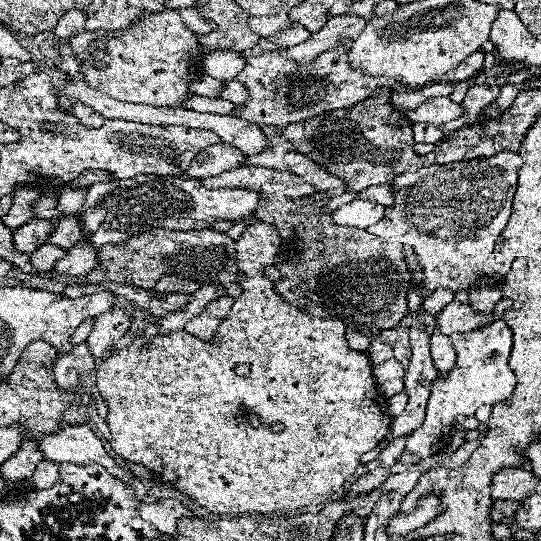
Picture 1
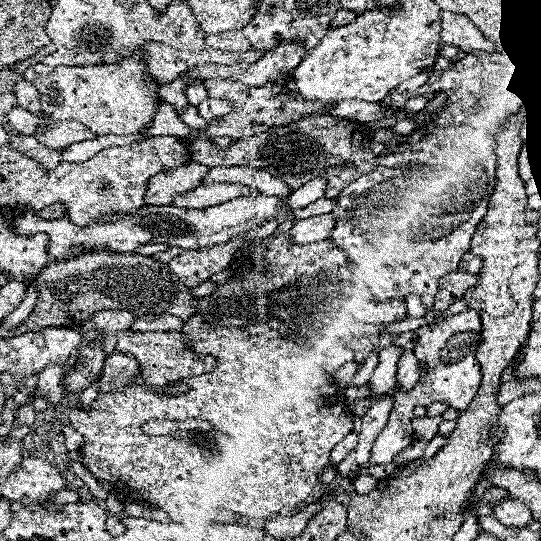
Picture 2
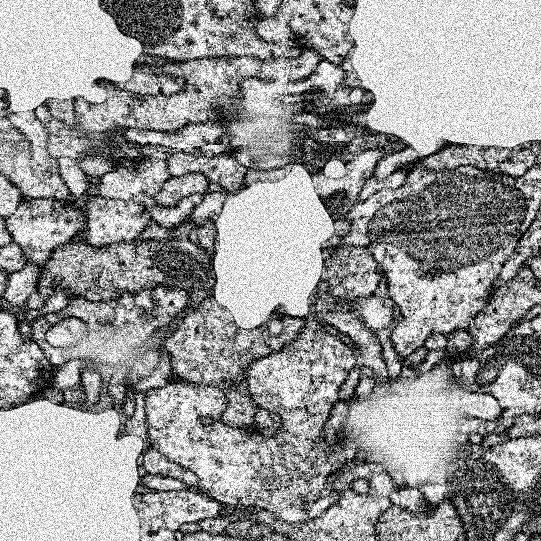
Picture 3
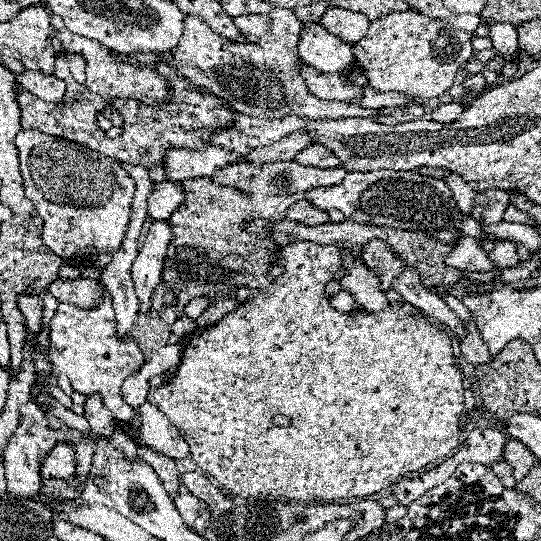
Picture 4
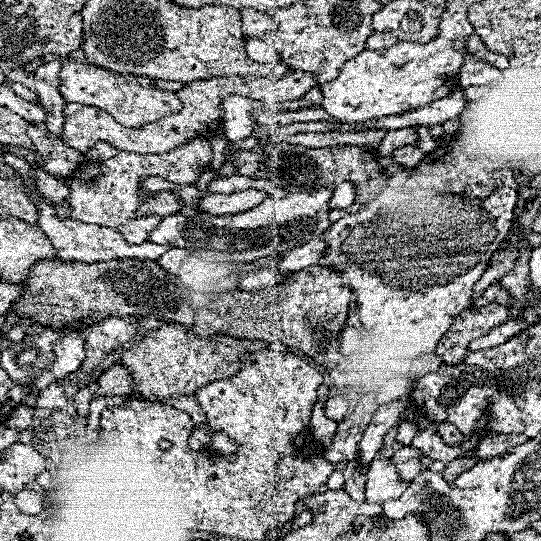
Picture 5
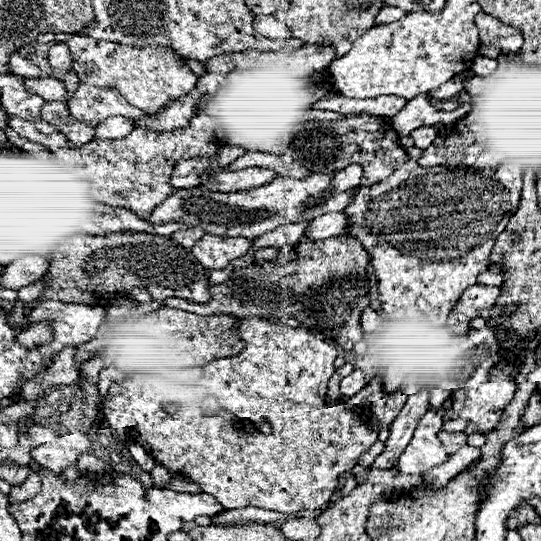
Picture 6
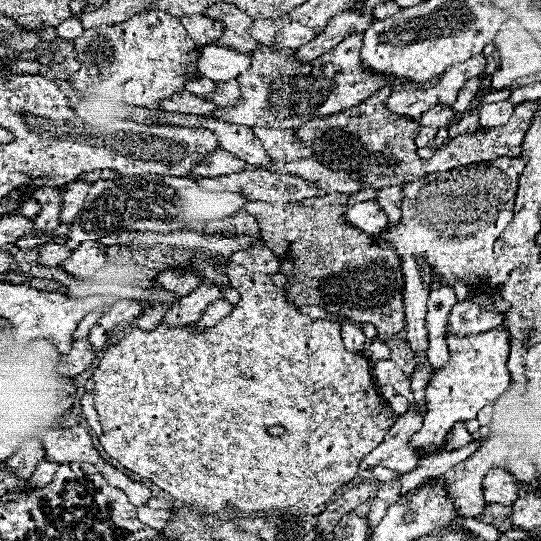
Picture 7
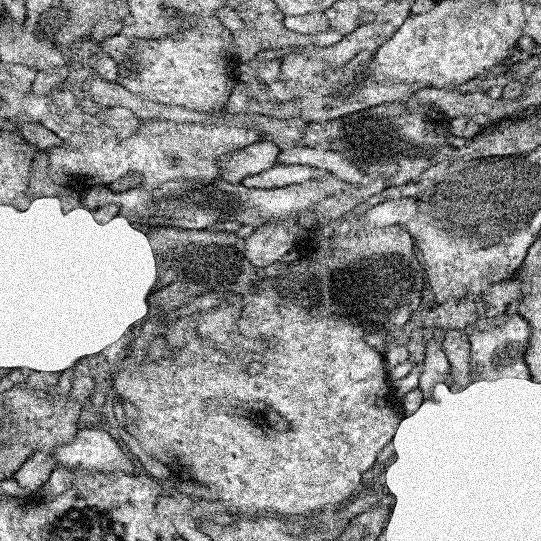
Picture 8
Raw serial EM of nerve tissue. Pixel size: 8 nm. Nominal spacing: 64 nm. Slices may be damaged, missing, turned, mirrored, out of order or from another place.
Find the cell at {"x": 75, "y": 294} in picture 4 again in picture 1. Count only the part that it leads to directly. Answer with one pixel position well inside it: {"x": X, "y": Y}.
{"x": 458, "y": 317}

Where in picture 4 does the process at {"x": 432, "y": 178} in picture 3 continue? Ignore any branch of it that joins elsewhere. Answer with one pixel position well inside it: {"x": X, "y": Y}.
{"x": 84, "y": 198}

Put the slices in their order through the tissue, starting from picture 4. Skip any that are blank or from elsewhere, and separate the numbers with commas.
4, 7, 1, 8, 2, 6, 5, 3

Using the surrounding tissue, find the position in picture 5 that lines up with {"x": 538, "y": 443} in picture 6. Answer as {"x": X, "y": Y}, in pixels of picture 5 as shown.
{"x": 500, "y": 469}

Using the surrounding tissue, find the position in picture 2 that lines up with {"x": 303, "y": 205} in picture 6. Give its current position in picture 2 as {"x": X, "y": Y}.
{"x": 273, "y": 217}

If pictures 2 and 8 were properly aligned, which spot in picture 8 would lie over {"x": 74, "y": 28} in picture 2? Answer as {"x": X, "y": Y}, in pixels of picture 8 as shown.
{"x": 154, "y": 2}

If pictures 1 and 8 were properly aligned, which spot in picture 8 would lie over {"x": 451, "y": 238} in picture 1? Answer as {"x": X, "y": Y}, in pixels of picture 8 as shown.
{"x": 493, "y": 232}

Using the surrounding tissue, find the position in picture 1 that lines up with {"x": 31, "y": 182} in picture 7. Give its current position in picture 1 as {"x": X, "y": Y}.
{"x": 31, "y": 181}

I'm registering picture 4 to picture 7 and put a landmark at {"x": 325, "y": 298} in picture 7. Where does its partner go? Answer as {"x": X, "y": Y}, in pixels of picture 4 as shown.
{"x": 237, "y": 285}

